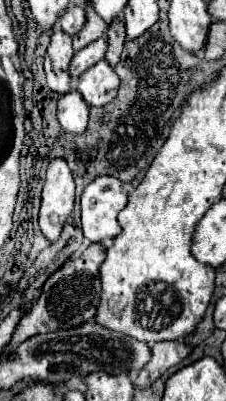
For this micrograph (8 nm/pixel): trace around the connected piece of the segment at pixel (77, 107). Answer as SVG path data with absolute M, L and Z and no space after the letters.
M72 90L58 100L58 122L68 134L84 134L88 126L88 106L84 98Z

